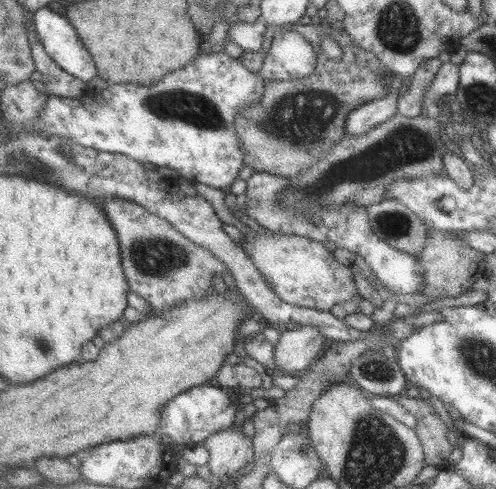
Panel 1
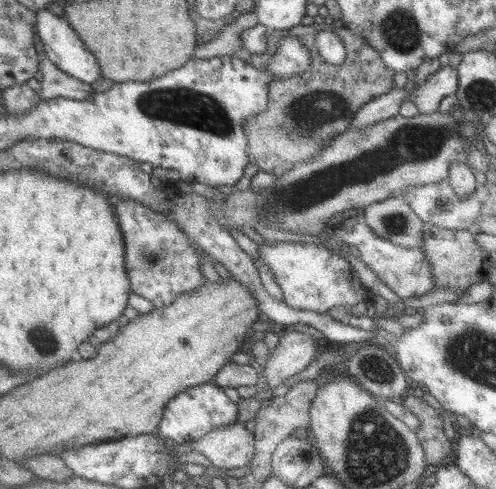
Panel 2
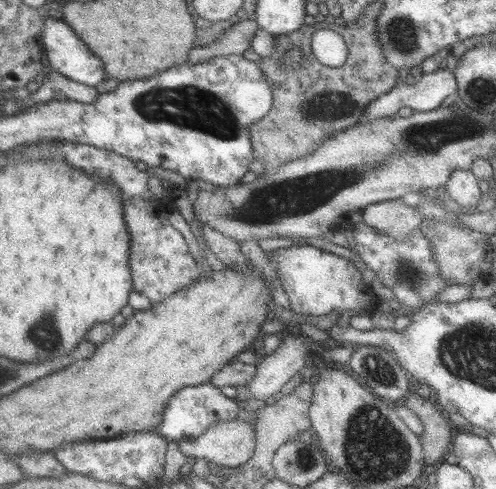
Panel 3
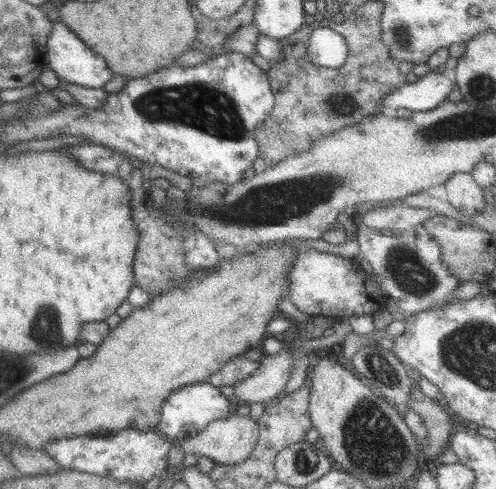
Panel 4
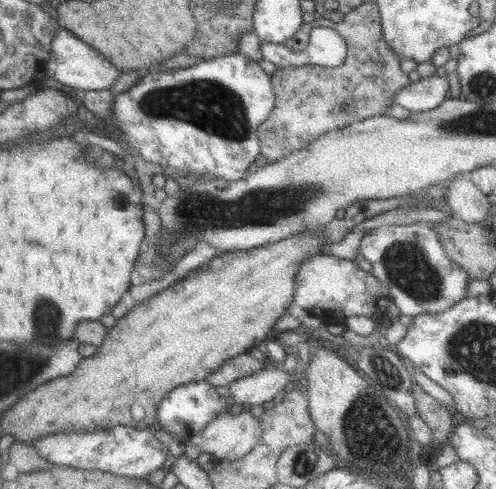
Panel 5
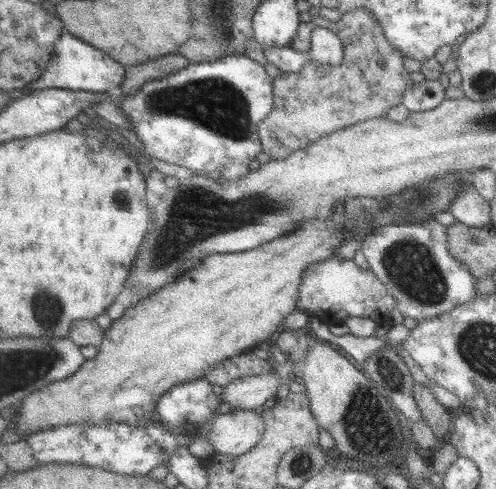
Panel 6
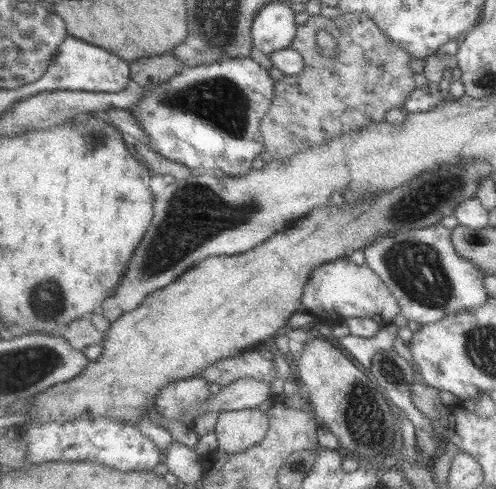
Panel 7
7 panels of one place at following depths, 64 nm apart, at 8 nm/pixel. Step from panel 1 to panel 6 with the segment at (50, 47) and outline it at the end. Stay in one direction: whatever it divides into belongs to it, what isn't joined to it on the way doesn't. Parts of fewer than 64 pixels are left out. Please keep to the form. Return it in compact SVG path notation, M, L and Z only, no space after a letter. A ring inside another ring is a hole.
M63 32L63 38L55 46L55 58L49 62L47 72L39 82L29 84L27 88L31 92L47 90L47 88L67 88L67 90L87 90L87 92L111 92L119 90L119 86L127 80L129 68L125 68L119 60L109 56L105 50L99 50L97 46L81 40L79 36L73 36L71 32Z

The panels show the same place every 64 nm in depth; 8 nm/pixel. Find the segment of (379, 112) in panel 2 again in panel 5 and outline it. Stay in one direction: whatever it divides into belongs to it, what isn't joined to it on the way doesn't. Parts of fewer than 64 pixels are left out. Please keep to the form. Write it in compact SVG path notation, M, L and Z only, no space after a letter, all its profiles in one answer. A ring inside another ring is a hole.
M431 76L431 78L421 78L419 82L403 88L397 98L395 104L407 108L409 112L427 112L427 110L435 110L439 108L447 98L451 90L451 84L447 78L441 76Z

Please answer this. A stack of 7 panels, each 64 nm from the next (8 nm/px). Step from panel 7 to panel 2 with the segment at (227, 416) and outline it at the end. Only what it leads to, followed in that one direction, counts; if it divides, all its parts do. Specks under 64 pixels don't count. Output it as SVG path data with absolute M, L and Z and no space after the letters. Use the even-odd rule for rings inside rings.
M233 424L219 428L199 442L191 442L179 448L181 454L199 452L203 454L215 468L233 470L241 466L249 466L255 458L255 436L245 428L247 424Z

